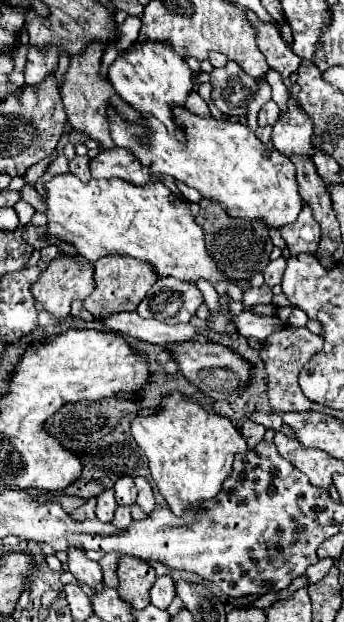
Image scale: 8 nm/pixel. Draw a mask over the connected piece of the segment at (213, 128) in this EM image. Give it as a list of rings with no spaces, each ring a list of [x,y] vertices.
[[[178,108],[176,120],[186,126],[188,140],[188,144],[180,144],[158,120],[152,116],[144,120],[154,128],[154,144],[150,148],[142,144],[142,128],[134,128],[134,124],[126,124],[116,112],[110,112],[110,130],[116,146],[128,148],[144,166],[196,188],[202,198],[218,202],[230,218],[266,220],[268,228],[282,228],[298,218],[304,200],[298,194],[294,164],[280,154],[274,144],[260,142],[246,124],[200,118],[186,108]]]

